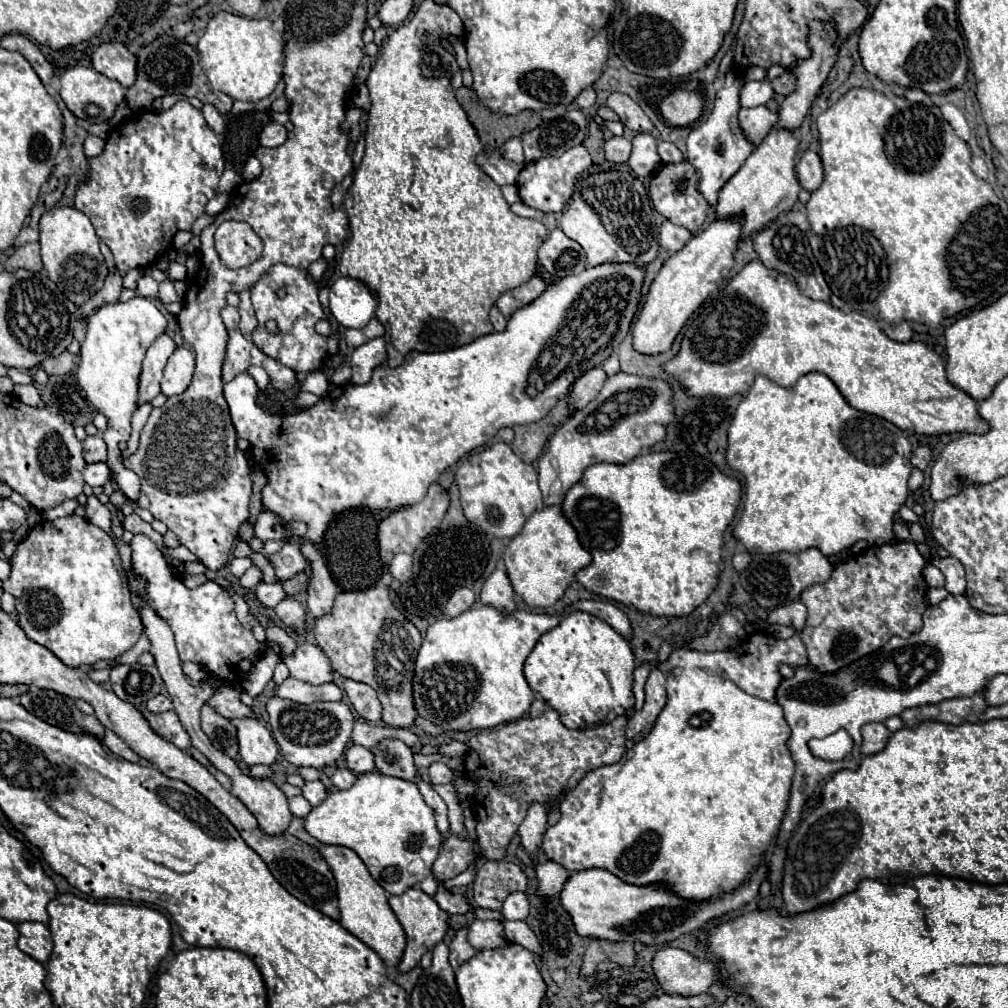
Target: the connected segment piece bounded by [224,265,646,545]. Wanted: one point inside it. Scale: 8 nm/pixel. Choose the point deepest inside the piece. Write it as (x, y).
(380, 445)

